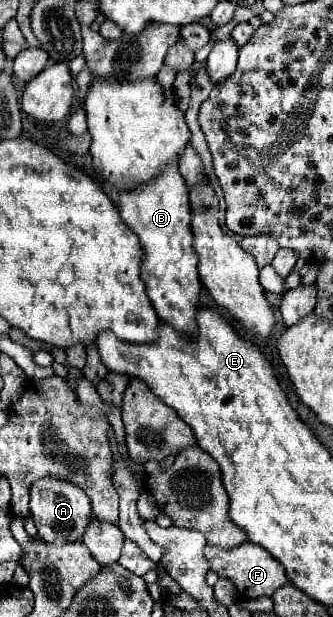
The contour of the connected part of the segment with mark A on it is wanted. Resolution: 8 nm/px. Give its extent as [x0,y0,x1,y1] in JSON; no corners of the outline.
[30,477,92,545]

